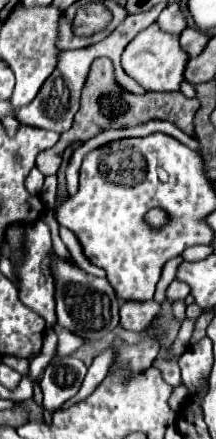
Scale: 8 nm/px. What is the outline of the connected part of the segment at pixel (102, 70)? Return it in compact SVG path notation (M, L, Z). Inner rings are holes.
M99 58L99 60L95 60L95 66L91 66L87 86L83 88L81 108L79 108L79 114L75 114L75 126L71 126L69 132L61 134L61 140L57 142L57 146L53 146L53 148L49 148L49 150L45 150L37 156L37 168L45 176L57 174L57 170L61 166L61 154L69 144L87 142L107 128L129 128L129 126L137 126L137 124L143 124L143 122L149 122L149 120L167 120L167 122L175 124L179 130L183 130L185 134L189 134L191 138L195 138L193 116L195 116L197 110L199 110L199 100L197 98L189 100L183 94L145 92L143 96L135 96L131 92L125 92L115 80L111 60Z

